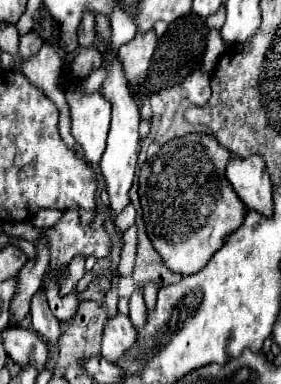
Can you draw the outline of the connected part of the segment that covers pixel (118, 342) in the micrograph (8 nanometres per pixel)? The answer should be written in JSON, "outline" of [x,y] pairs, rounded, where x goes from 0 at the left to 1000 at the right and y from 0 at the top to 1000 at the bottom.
{"outline":[[[416,813],[409,823],[374,833],[367,880],[359,880],[359,927],[388,943],[409,943],[480,896],[488,865],[459,833],[459,823]]]}

